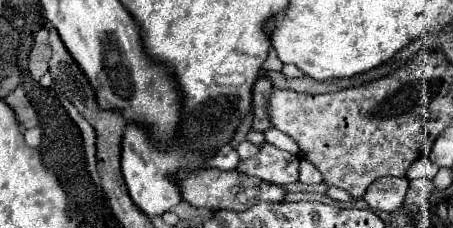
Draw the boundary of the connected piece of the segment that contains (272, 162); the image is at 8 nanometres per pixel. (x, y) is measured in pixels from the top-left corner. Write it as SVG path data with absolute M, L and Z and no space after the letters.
M264 141L260 145L260 151L250 159L240 161L236 169L244 175L254 175L266 183L284 187L288 183L298 181L298 165L300 157Z

